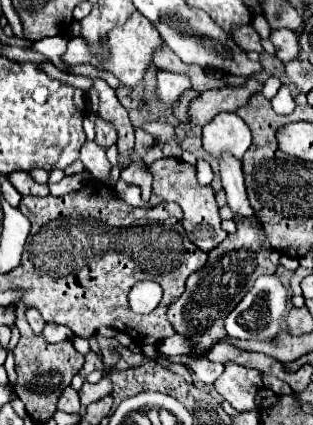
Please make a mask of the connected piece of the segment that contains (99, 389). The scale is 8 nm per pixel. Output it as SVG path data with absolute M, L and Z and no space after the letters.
M105 376L105 378L103 378L101 382L97 382L97 384L85 382L83 388L79 390L81 404L85 404L85 406L87 406L87 404L93 404L93 402L97 402L97 400L109 396L109 394L113 394L113 382L111 382L109 376Z

